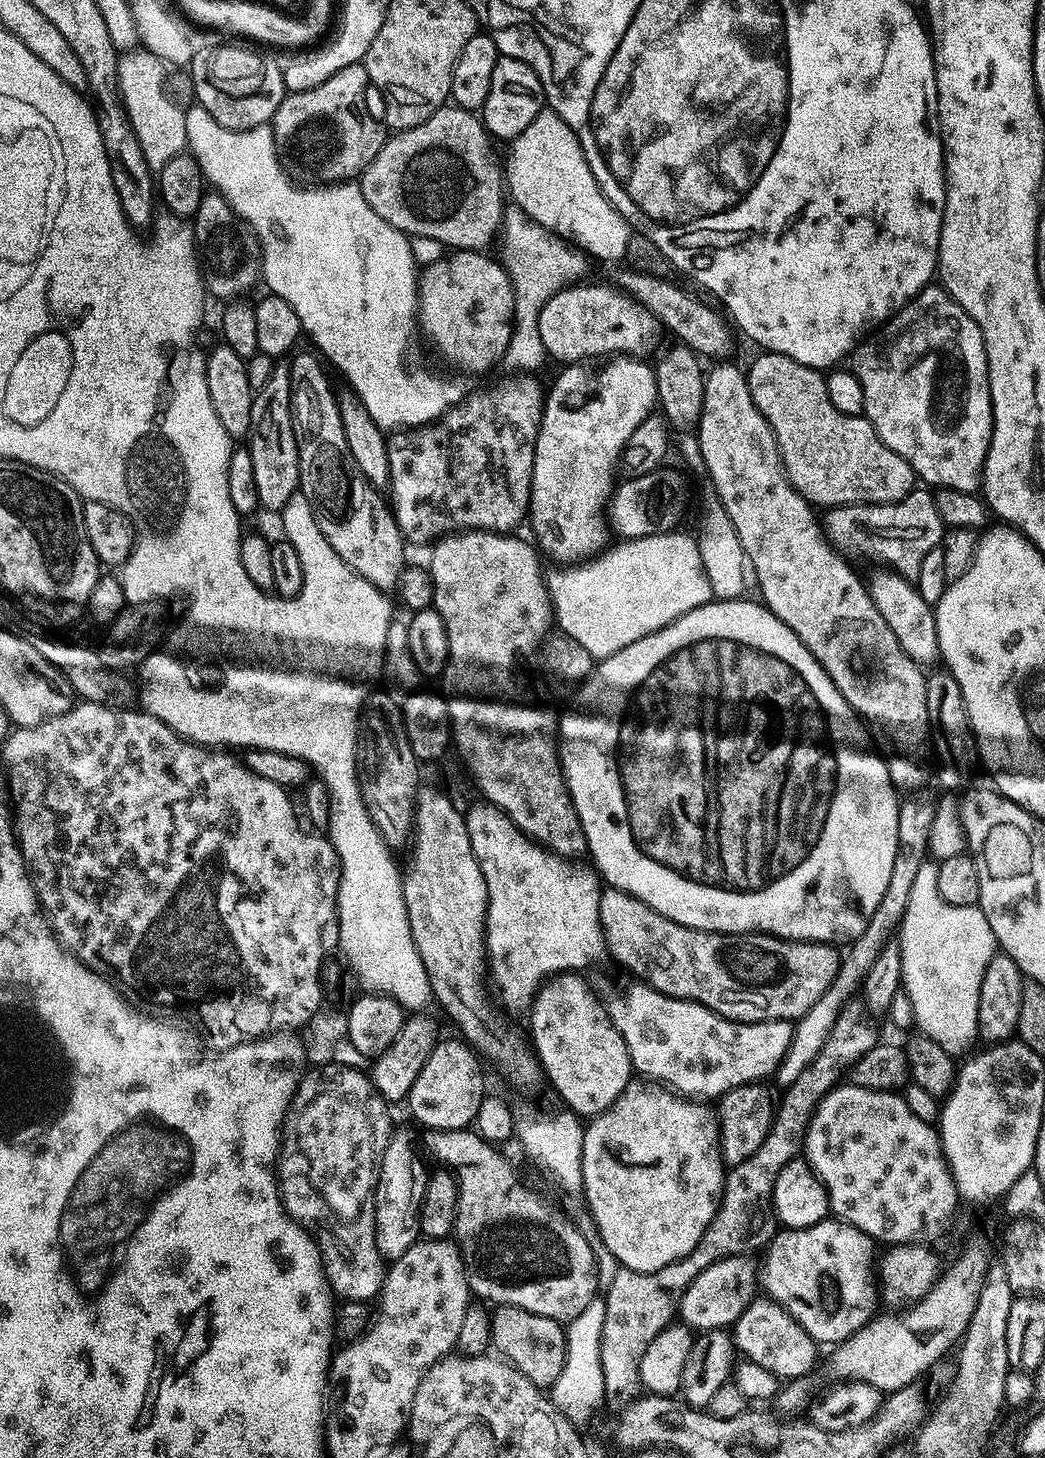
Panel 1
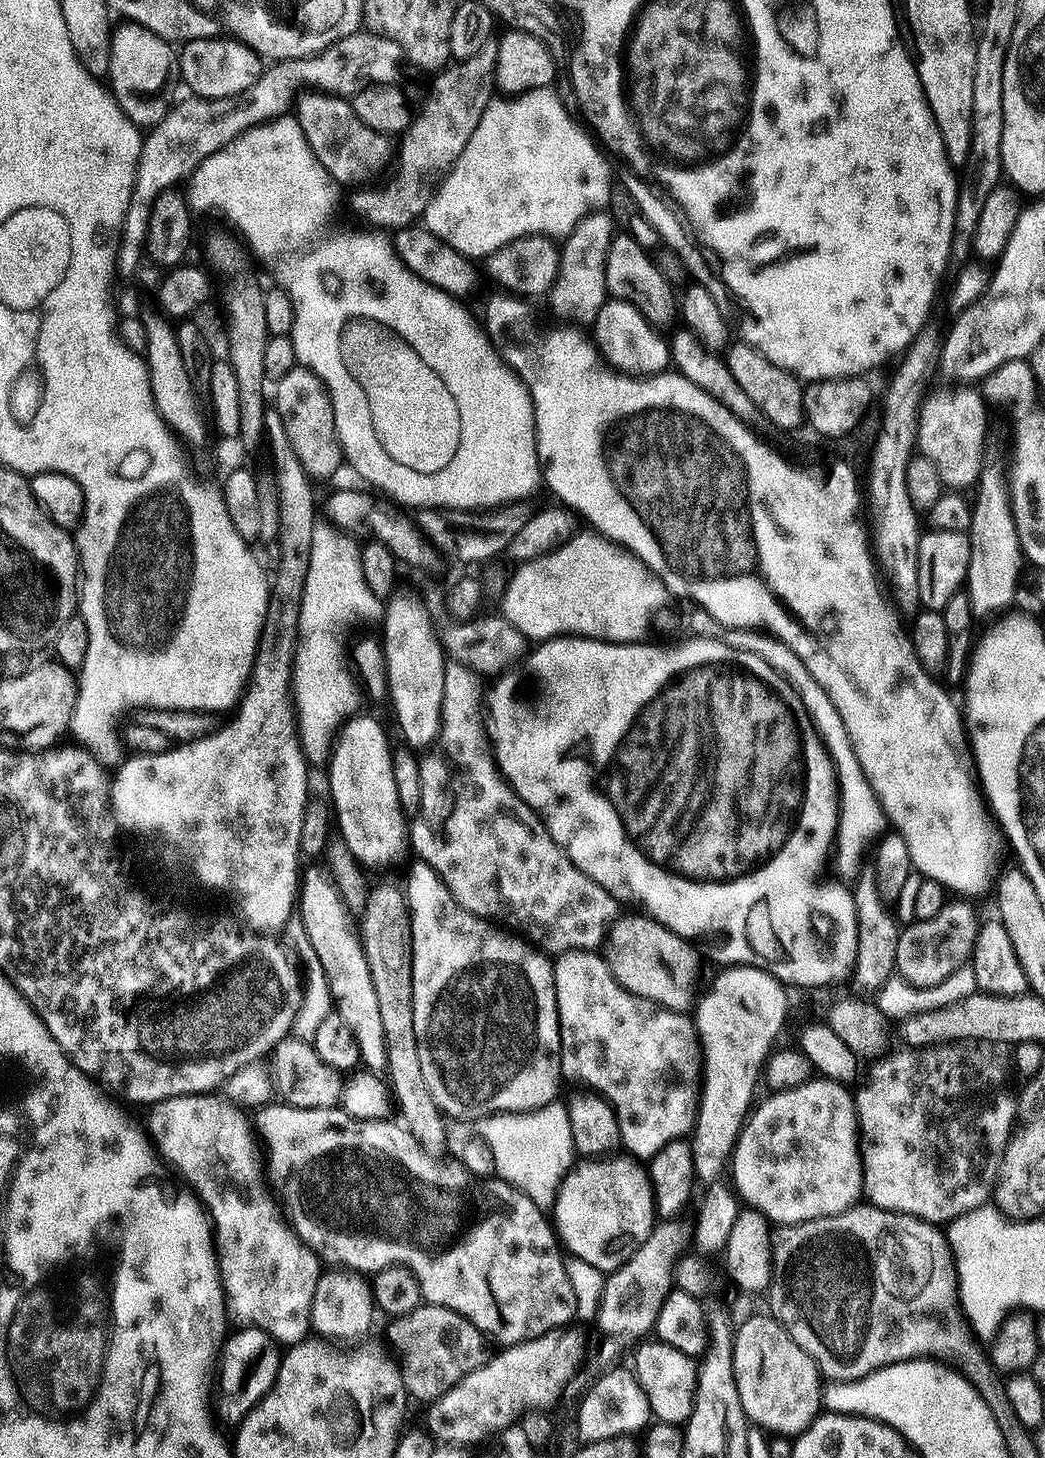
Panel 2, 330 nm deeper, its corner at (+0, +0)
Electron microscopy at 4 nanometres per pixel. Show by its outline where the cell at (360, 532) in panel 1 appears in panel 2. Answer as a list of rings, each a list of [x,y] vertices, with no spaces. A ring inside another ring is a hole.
[[[295,366],[282,379],[275,381],[274,388],[276,412],[280,415],[279,427],[286,434],[294,454],[298,454],[298,464],[316,482],[334,475],[340,468],[342,442],[336,433],[332,399],[322,378],[309,368]]]

